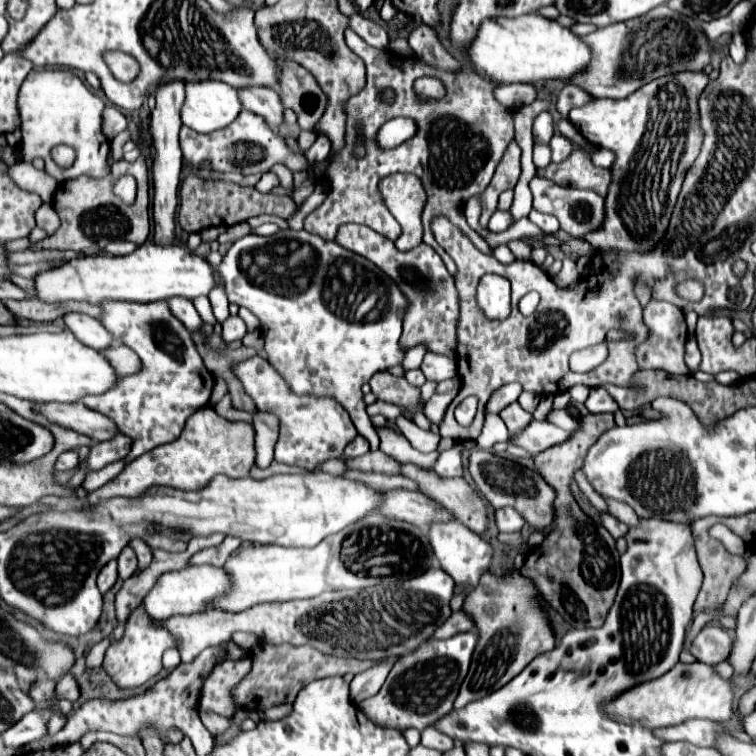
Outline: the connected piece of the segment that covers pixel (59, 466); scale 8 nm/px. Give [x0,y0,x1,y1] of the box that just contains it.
[56,451,79,471]

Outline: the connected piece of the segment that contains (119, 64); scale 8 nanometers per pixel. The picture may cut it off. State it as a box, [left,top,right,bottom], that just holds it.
[103,51,139,83]

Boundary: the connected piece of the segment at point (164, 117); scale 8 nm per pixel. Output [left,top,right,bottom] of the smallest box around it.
[151,81,185,243]

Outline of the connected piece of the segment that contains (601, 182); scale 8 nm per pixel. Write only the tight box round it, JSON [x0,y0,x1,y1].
[537,145,611,195]

